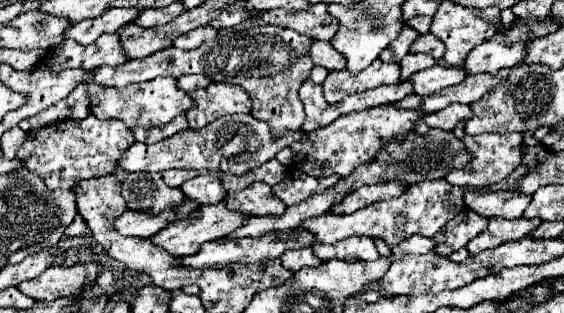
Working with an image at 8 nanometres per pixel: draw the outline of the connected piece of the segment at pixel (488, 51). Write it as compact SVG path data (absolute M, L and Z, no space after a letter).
M502 26L502 30L498 30L498 34L492 40L476 46L468 54L468 58L466 58L466 70L470 74L480 74L480 72L498 74L500 70L512 68L518 62L522 62L522 58L524 58L524 46L526 46L528 40L516 42L512 48L508 48L504 44L504 32L508 28L512 28L512 26Z

